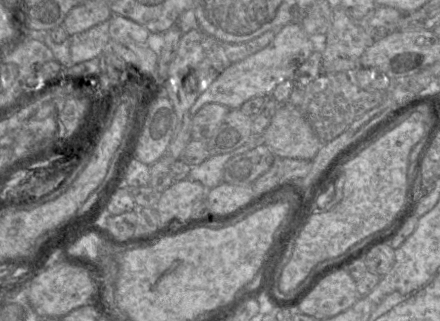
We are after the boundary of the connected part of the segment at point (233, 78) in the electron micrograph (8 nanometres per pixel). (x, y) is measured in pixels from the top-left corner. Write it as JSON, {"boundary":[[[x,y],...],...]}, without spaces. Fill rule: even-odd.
{"boundary":[[[290,23],[281,28],[270,44],[262,50],[233,63],[226,68],[198,96],[190,108],[191,116],[207,103],[219,103],[229,109],[237,109],[253,97],[269,97],[277,85],[285,80],[291,80],[296,70],[315,51],[311,37],[306,34],[300,23]]]}

